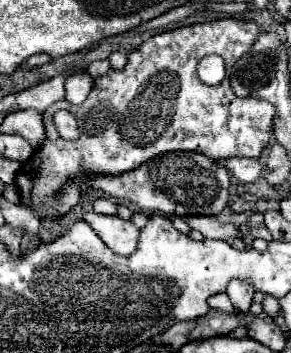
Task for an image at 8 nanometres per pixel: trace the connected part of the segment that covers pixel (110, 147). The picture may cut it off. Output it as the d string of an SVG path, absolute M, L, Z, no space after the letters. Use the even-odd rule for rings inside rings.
M215 20L215 22L203 22L193 24L169 32L155 34L153 38L145 40L137 50L133 50L127 58L127 64L123 70L113 70L105 76L99 76L93 84L93 90L89 98L81 106L71 106L67 100L59 100L53 106L49 106L43 112L43 122L47 130L47 142L37 150L29 162L25 162L17 174L17 188L21 192L21 202L29 204L39 210L53 210L59 200L59 192L69 180L77 180L81 184L81 190L85 192L89 186L85 182L85 172L99 172L99 174L123 174L137 166L141 166L145 160L159 156L163 152L199 152L207 154L207 158L223 160L231 156L245 156L245 158L259 158L263 148L267 146L271 138L271 116L273 112L267 108L269 104L255 98L237 98L231 90L229 76L219 86L207 86L197 76L197 62L207 54L219 54L225 60L227 72L231 66L247 54L253 47L259 28L251 20ZM57 110L67 110L77 118L79 124L79 140L65 142L59 138L57 128L53 124L53 114Z

